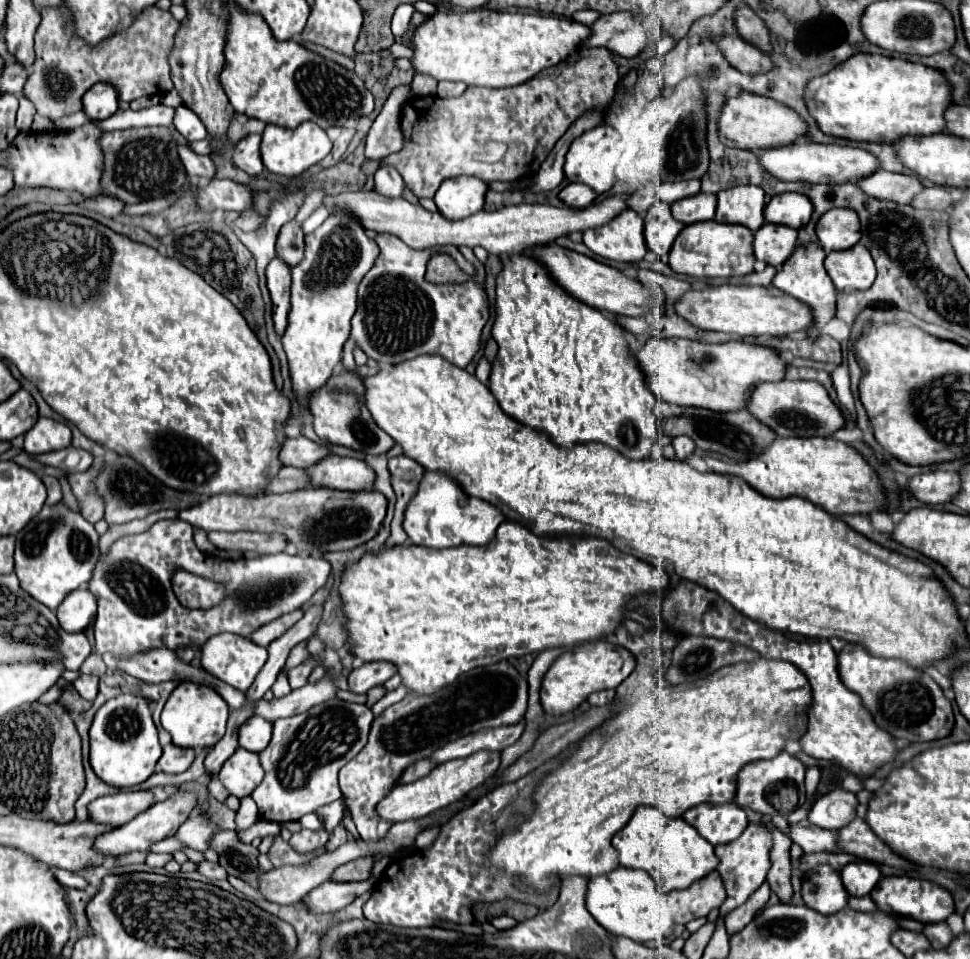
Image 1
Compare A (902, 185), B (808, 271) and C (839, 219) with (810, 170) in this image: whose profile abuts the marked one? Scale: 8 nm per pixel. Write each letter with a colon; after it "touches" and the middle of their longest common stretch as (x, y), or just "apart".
A: touches (867, 174)
B: apart
C: apart

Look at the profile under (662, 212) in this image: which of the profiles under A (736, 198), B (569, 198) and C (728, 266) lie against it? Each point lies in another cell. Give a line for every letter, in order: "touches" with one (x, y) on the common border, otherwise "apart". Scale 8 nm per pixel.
A: apart
B: apart
C: touches (675, 239)

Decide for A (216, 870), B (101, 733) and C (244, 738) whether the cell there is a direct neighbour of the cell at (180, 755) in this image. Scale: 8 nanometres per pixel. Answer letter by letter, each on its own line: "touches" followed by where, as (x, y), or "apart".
A: apart
B: touches (157, 762)
C: apart

